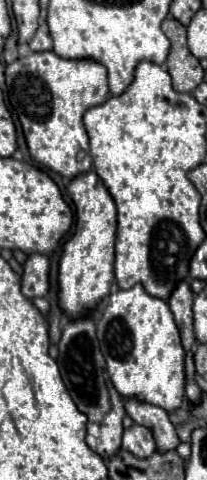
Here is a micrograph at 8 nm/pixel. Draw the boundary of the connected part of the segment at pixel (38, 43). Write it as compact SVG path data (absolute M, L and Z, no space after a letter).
M45 21L39 23L39 29L37 29L35 37L31 39L29 47L31 47L31 51L51 51L53 49L53 41L51 41L51 35L49 35Z

